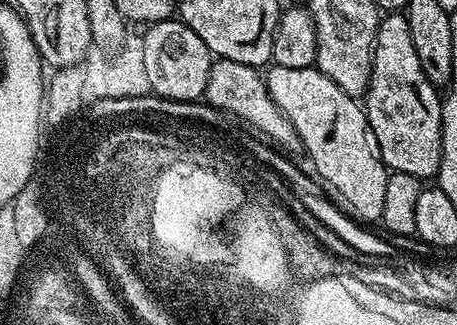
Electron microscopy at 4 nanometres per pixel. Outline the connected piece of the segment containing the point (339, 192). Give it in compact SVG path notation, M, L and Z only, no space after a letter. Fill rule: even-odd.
M280 65L269 67L266 72L266 83L270 98L274 98L274 102L284 111L286 118L290 118L294 130L298 130L303 151L308 151L308 156L312 159L311 171L319 177L323 187L335 197L339 207L353 220L365 226L375 225L382 214L389 169L384 167L384 159L380 157L378 150L378 138L374 138L374 130L370 126L368 115L364 113L361 101L346 94L342 86L330 82L330 78L326 78L326 74L322 74L315 66L304 69L290 69Z

